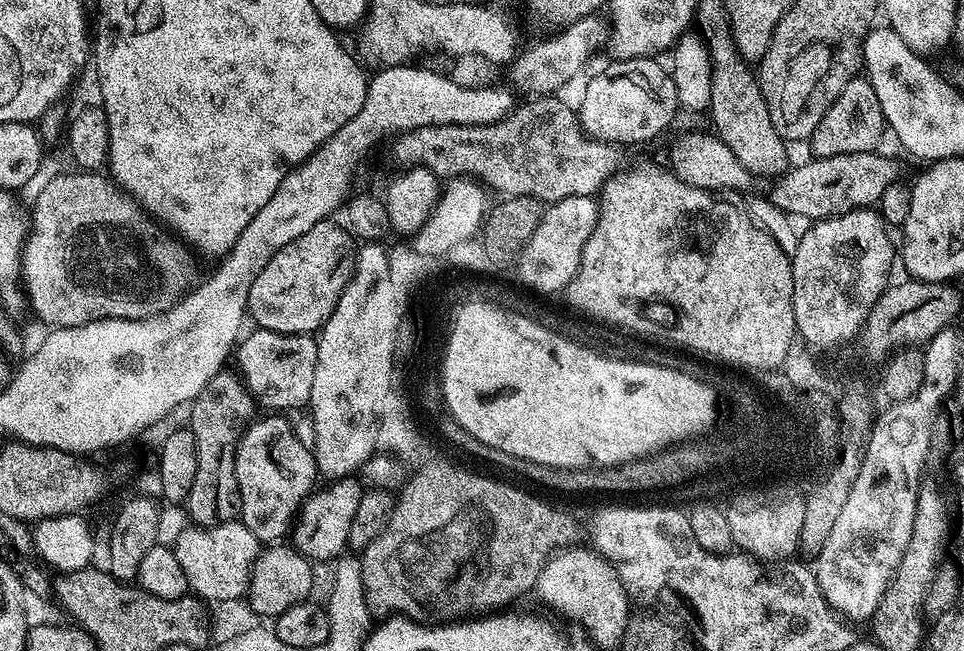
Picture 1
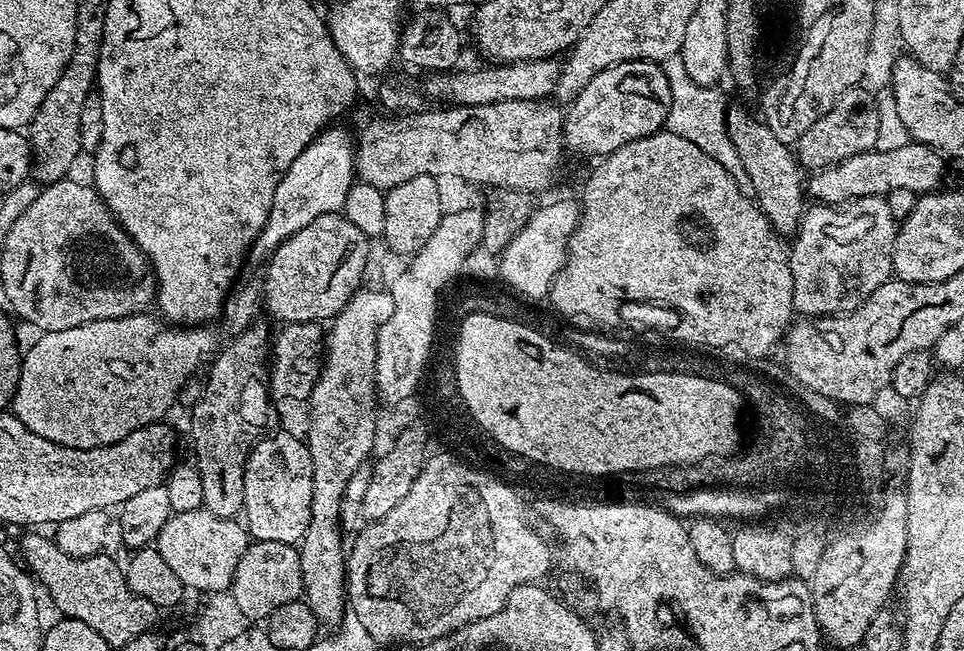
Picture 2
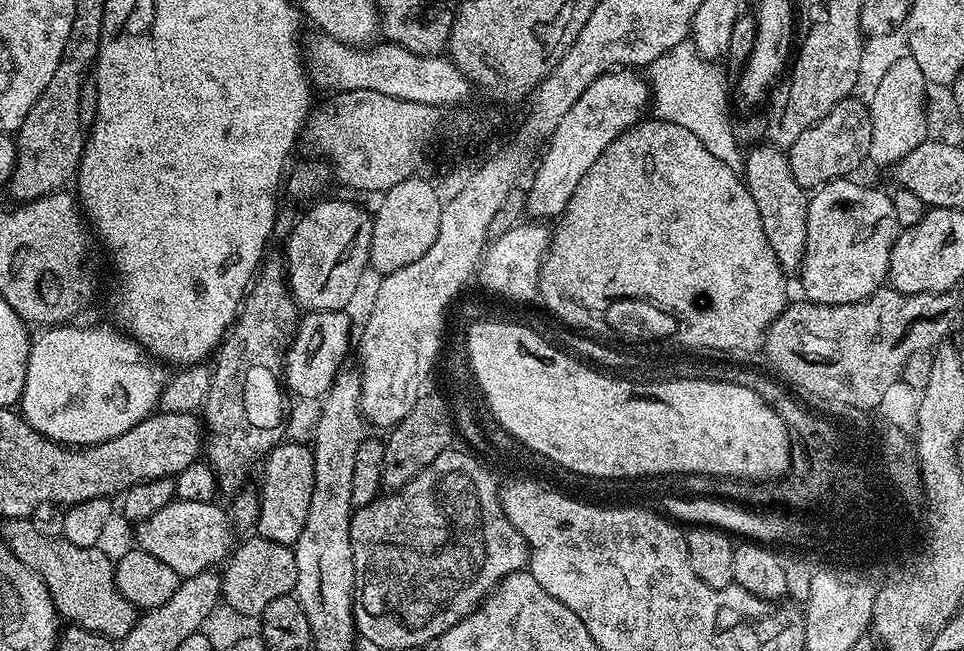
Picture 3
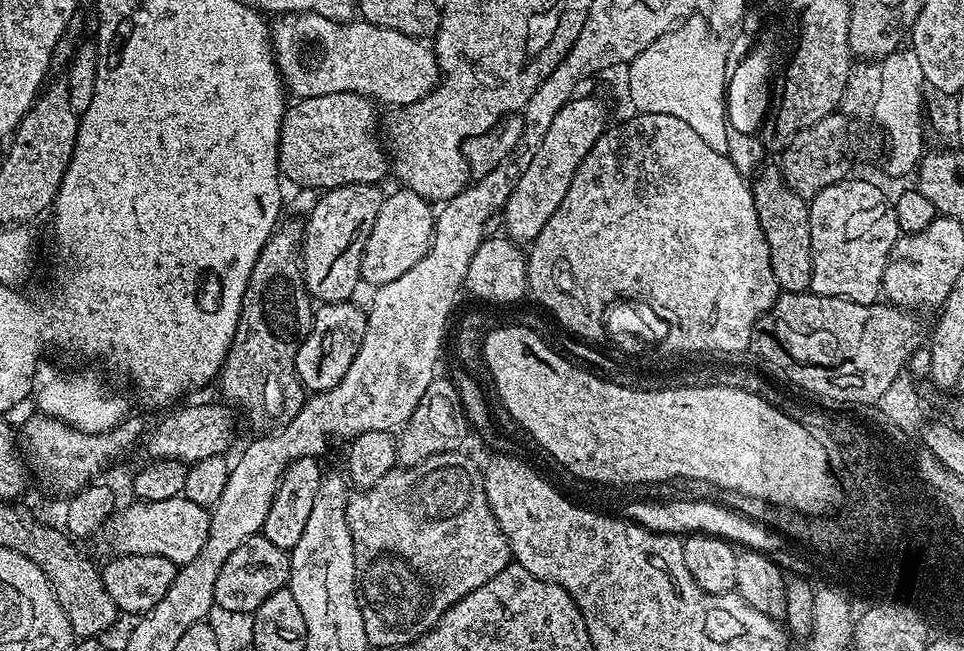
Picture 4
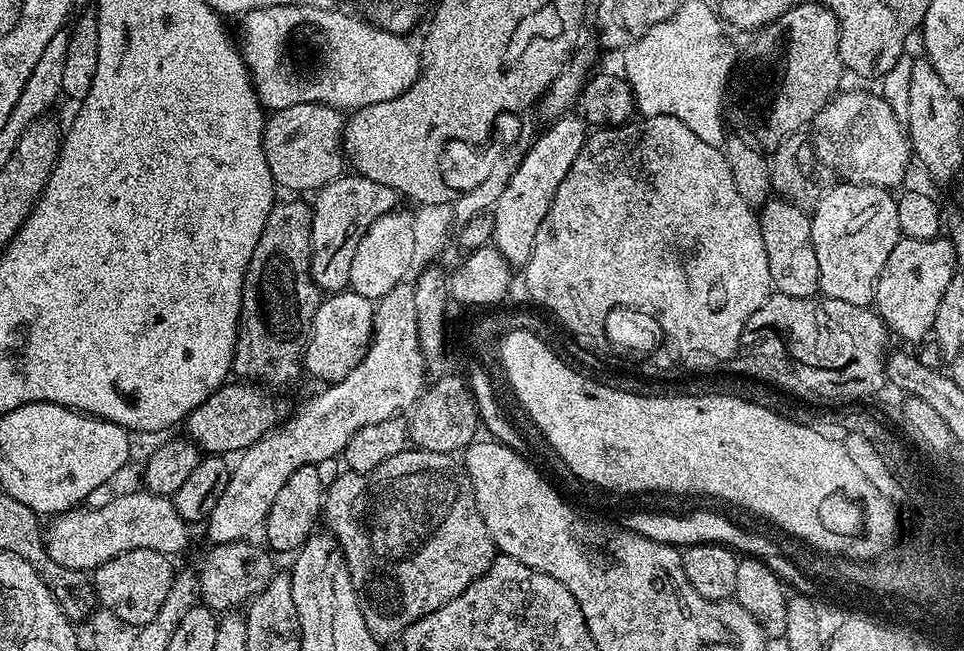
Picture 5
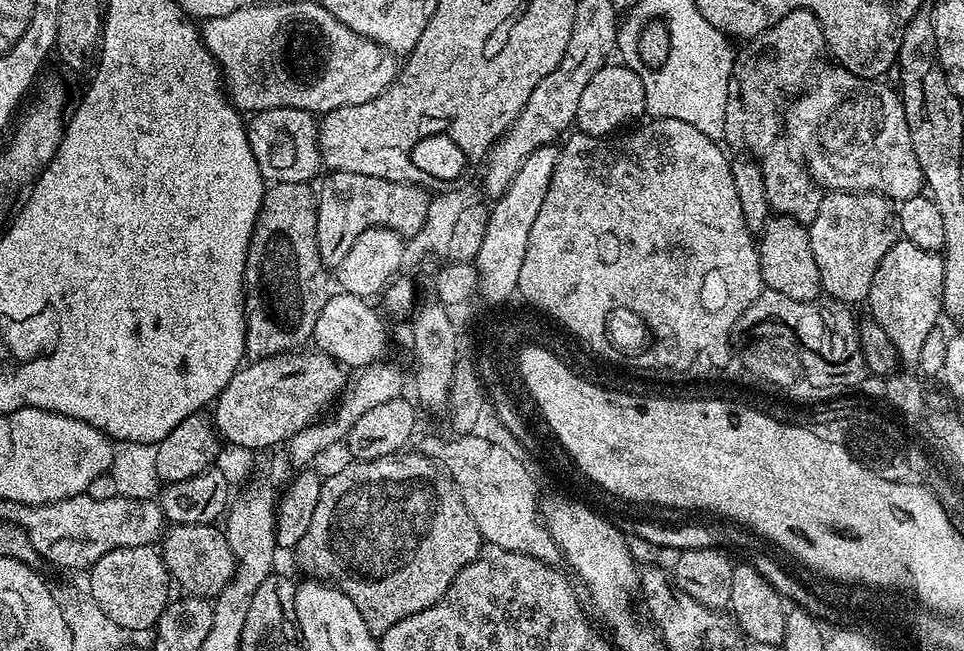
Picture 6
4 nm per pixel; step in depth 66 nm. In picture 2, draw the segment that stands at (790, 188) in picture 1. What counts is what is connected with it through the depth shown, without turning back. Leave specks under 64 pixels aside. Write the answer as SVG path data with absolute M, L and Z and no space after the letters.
M915 142L898 150L859 152L829 168L822 168L807 177L806 192L813 201L822 204L847 204L860 196L887 198L890 190L914 190L918 194L935 192L944 180L945 157L936 149Z

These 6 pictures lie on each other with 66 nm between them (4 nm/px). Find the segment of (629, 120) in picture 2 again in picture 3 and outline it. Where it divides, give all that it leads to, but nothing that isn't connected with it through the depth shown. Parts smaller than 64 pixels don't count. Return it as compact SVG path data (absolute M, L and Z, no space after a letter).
M613 70L607 76L599 76L590 82L590 86L582 90L582 98L578 98L578 102L574 102L574 106L562 114L562 122L558 122L554 134L539 153L536 173L534 168L531 173L532 185L528 188L528 212L532 215L529 217L540 222L559 217L566 210L578 182L582 182L582 174L594 166L598 154L602 154L602 150L618 134L632 128L642 119L643 112L640 111L644 107L647 109L649 104L649 81L635 71Z

